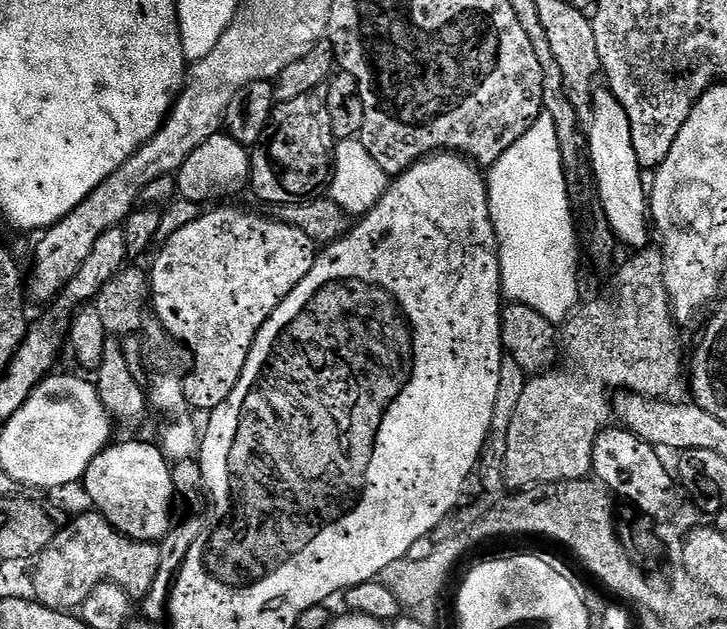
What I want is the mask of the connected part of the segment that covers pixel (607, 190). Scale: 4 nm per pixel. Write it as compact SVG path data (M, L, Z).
M597 90L592 93L592 115L586 124L586 137L588 160L592 163L594 178L598 182L598 194L602 198L612 233L623 247L625 244L632 248L628 250L649 247L650 200L646 195L646 176L638 162L638 154L634 154L630 118L626 118L622 102L618 102L612 92Z

